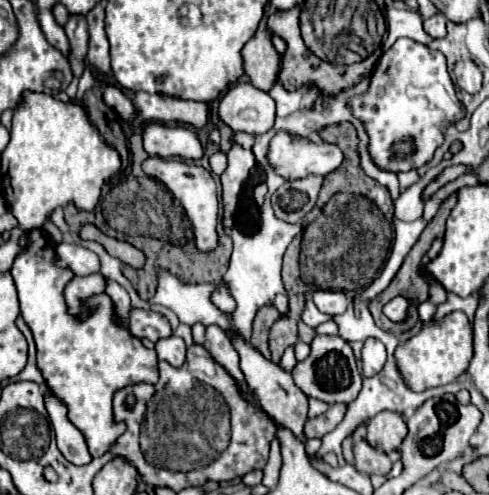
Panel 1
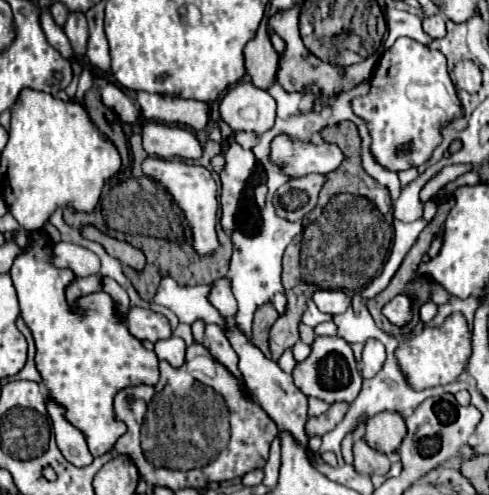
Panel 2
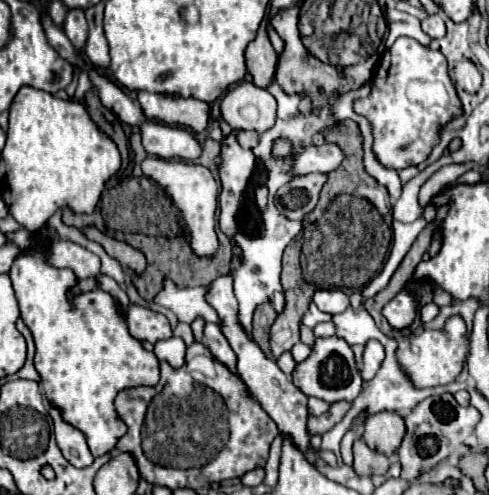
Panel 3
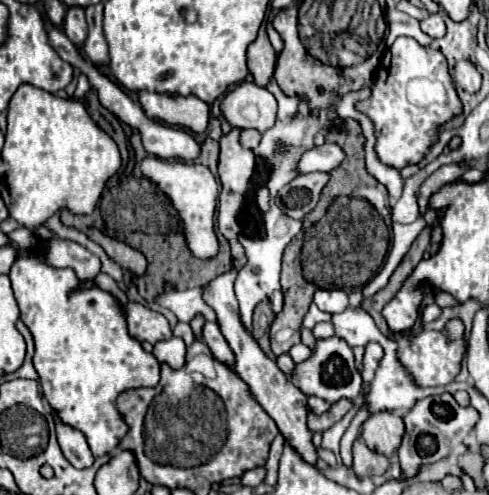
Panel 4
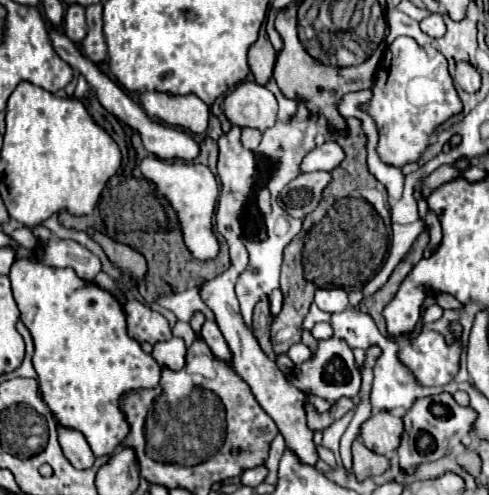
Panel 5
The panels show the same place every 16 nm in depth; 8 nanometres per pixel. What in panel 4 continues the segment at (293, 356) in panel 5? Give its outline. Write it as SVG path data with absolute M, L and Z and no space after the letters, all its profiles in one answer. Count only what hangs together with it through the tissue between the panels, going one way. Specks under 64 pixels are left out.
M302 342L300 344L294 344L290 350L288 350L288 354L292 356L292 360L294 360L294 364L300 364L300 362L304 362L304 360L308 360L310 358L310 348L308 346L304 346Z

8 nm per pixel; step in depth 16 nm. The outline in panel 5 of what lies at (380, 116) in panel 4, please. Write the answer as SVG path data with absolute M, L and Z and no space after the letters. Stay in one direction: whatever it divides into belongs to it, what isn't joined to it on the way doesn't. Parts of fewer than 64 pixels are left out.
M398 36L392 44L388 44L378 66L372 94L368 110L370 114L376 114L380 132L378 152L392 166L404 166L406 162L418 160L434 128L462 112L462 100L448 74L446 58L440 52L436 56L428 56L408 36Z

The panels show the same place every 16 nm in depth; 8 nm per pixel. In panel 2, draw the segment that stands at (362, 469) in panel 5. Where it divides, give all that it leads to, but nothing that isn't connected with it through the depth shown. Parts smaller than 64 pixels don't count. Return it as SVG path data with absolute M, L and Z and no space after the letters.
M364 440L354 442L354 470L358 474L386 474L390 470L390 460L386 454L372 450Z

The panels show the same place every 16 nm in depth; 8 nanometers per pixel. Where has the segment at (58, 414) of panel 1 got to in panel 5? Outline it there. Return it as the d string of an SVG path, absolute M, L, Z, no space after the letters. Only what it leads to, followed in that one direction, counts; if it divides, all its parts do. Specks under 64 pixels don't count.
M58 426L58 440L60 440L60 446L62 446L64 456L70 460L70 464L74 468L84 470L84 468L90 468L94 464L96 458L92 454L86 438L80 432Z

